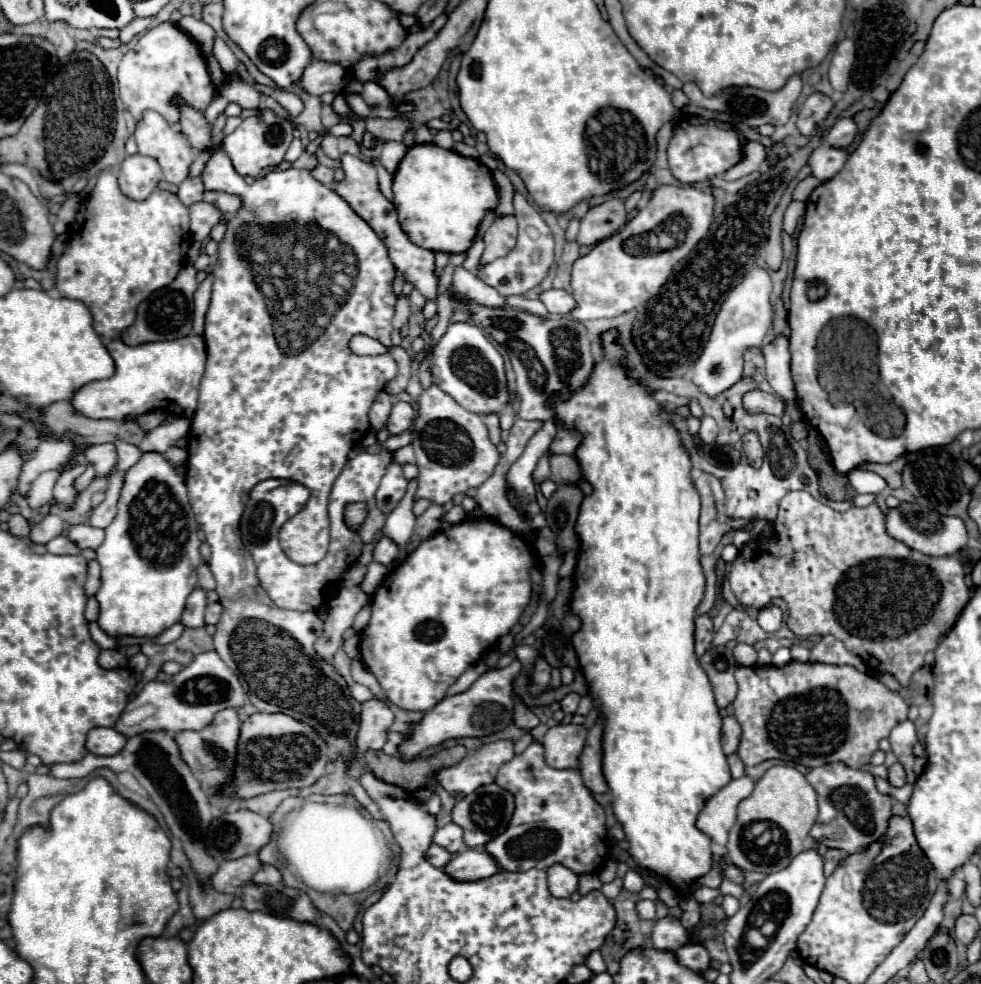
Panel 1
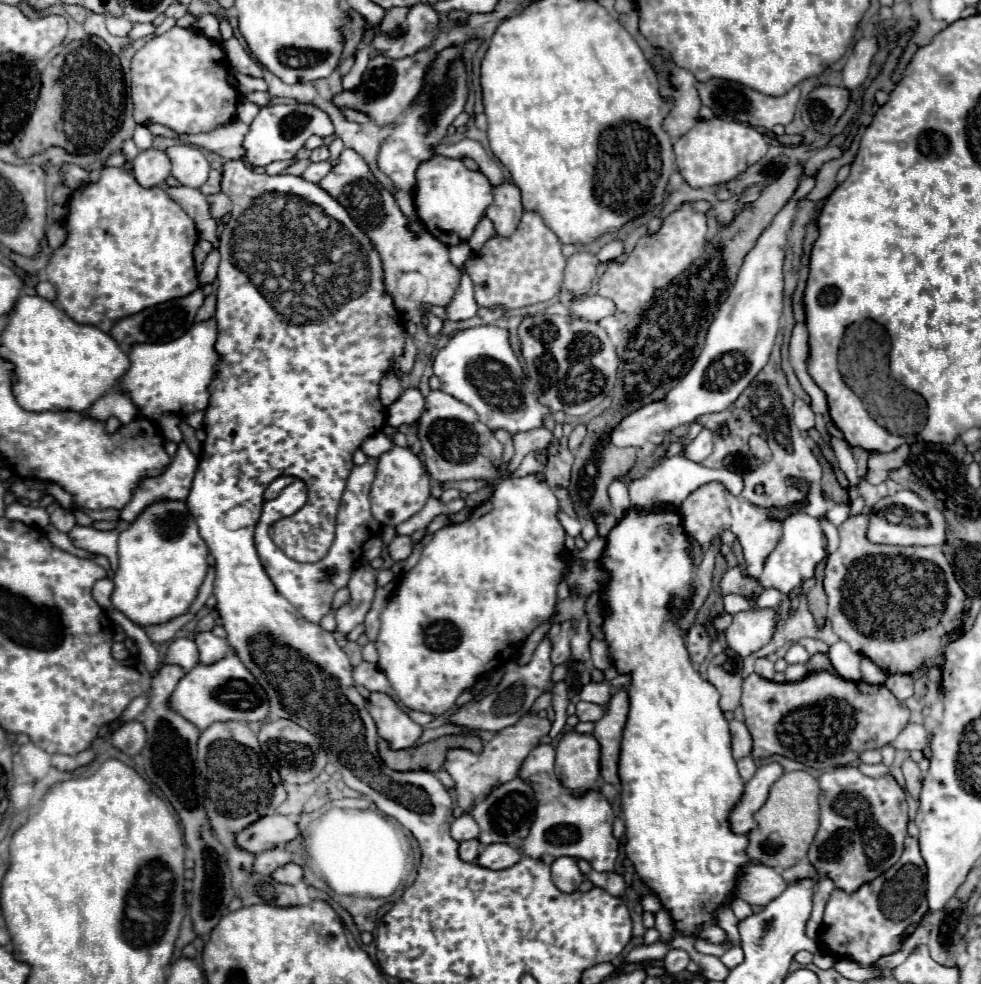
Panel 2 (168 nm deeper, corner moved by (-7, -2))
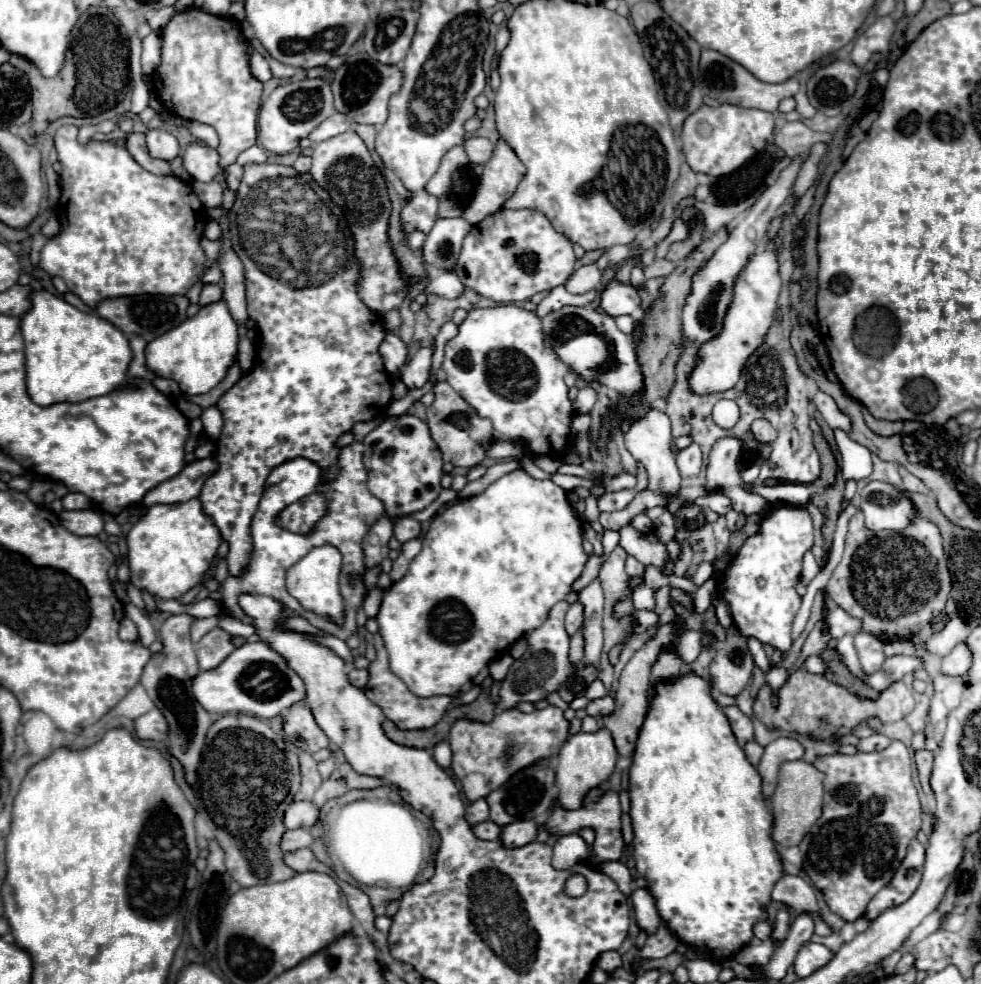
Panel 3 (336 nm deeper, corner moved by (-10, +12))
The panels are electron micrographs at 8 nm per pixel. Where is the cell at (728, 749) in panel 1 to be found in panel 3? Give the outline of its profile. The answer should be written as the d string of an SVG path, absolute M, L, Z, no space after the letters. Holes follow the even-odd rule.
M737 706L723 708L723 714L727 716L739 746L745 746L749 740L753 740L753 724L751 724L751 720Z

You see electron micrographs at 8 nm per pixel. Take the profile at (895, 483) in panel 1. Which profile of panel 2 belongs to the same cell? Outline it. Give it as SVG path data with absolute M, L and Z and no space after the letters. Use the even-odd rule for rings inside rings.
M906 444L888 454L872 454L868 458L868 472L866 472L864 480L870 484L884 482L892 470L902 468L906 464L908 454L910 454L910 448Z

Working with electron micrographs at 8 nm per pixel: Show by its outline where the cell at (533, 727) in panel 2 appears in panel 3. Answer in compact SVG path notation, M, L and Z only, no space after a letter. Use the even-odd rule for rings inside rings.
M557 706L533 710L531 714L519 710L503 710L497 712L489 724L475 720L459 720L449 732L449 744L453 752L451 770L461 780L467 800L475 802L491 794L491 790L497 790L519 770L525 770L527 766L533 766L539 760L559 754L567 738L569 720Z

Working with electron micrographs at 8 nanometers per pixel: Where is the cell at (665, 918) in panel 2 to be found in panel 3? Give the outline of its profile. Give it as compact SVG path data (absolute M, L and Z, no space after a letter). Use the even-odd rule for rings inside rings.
M661 922L659 930L655 934L651 934L645 942L645 946L639 950L639 958L641 960L653 960L653 958L663 958L671 952L677 950L677 940L671 934L671 930Z

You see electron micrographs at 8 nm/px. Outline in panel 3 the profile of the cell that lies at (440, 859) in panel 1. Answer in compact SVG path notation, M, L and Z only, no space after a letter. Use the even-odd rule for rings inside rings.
M491 820L475 824L475 826L473 826L473 832L475 832L475 836L481 838L481 840L497 840L497 838L501 836L501 828L499 828L495 822L491 822Z

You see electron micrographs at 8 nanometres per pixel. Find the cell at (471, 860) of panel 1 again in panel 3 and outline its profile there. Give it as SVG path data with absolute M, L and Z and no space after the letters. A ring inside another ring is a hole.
M519 820L519 822L513 822L511 826L503 826L501 842L507 848L525 846L537 838L537 830L539 830L539 824L535 820Z

